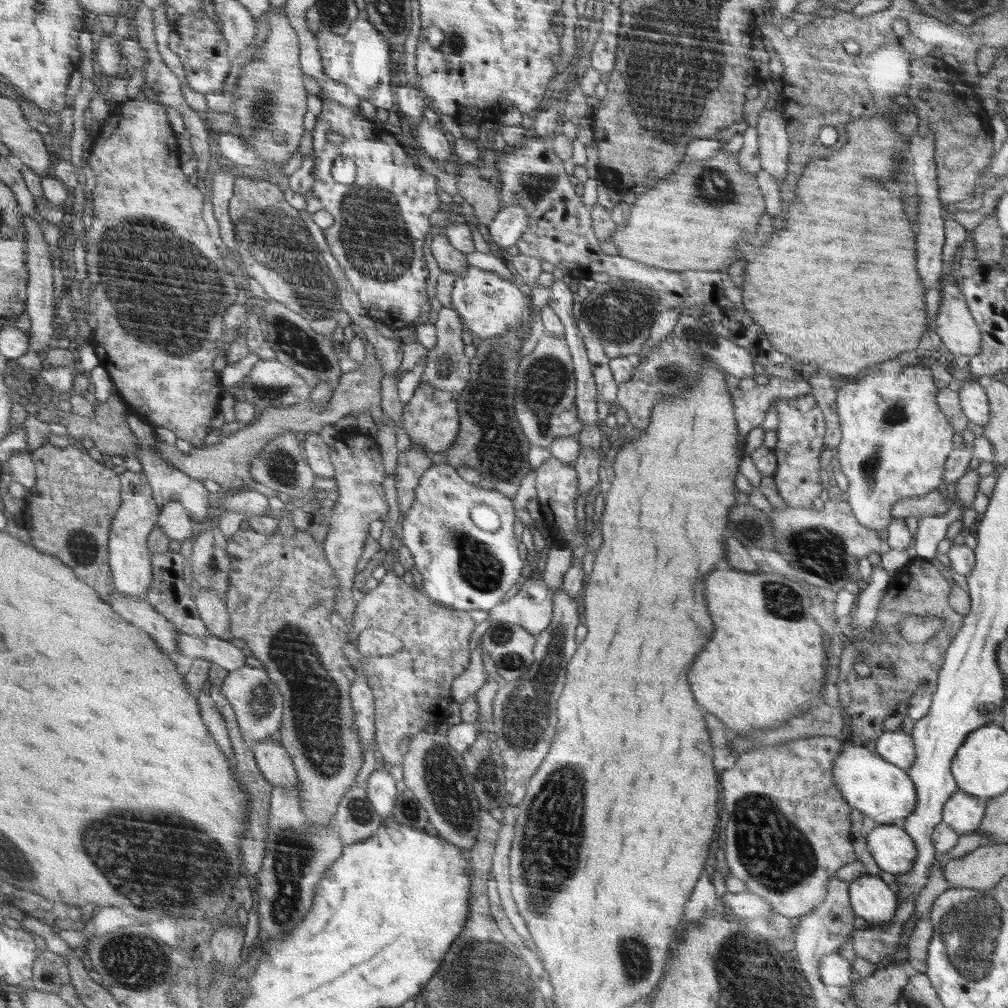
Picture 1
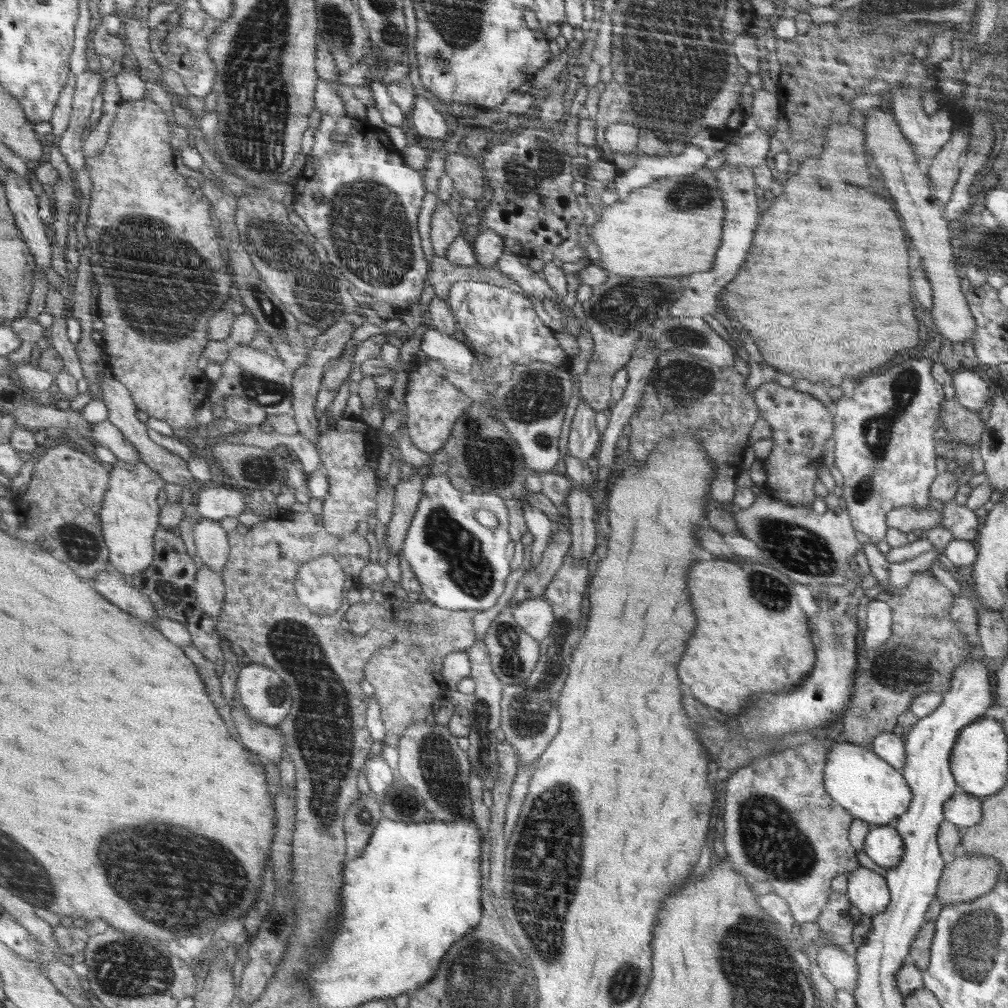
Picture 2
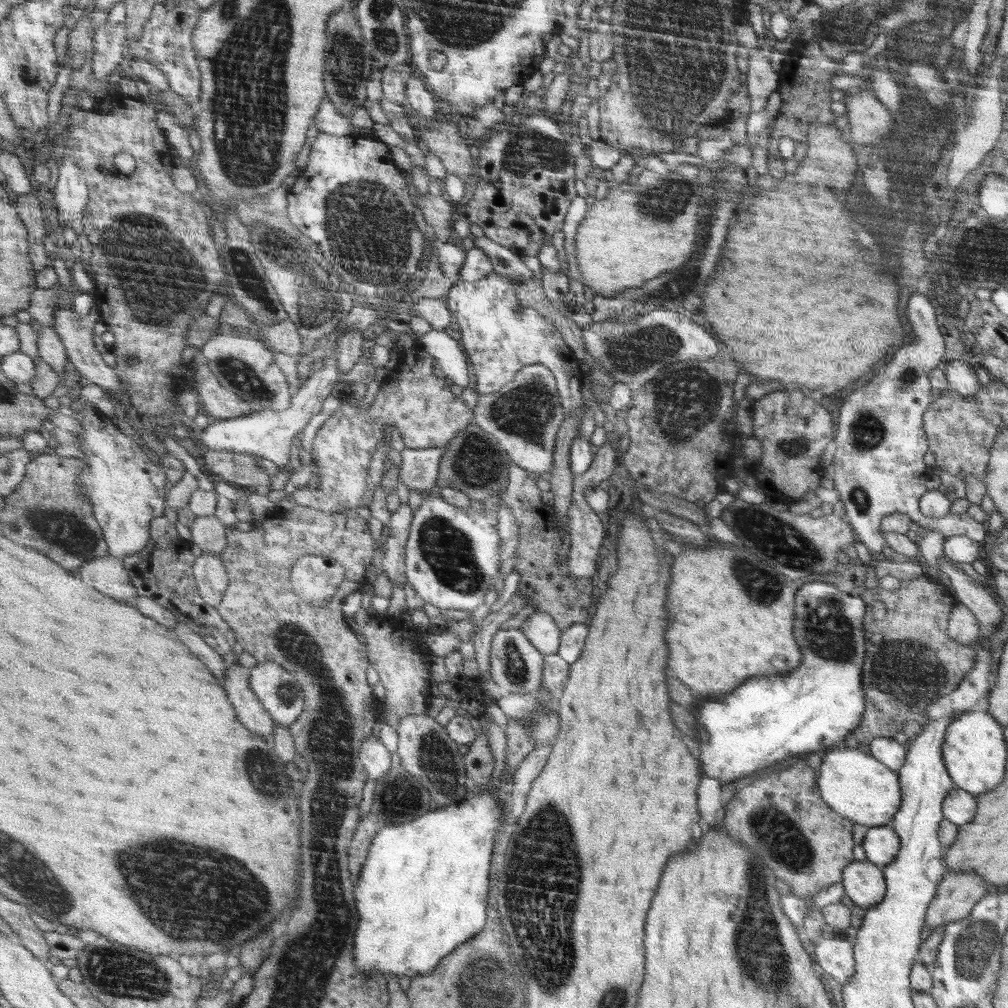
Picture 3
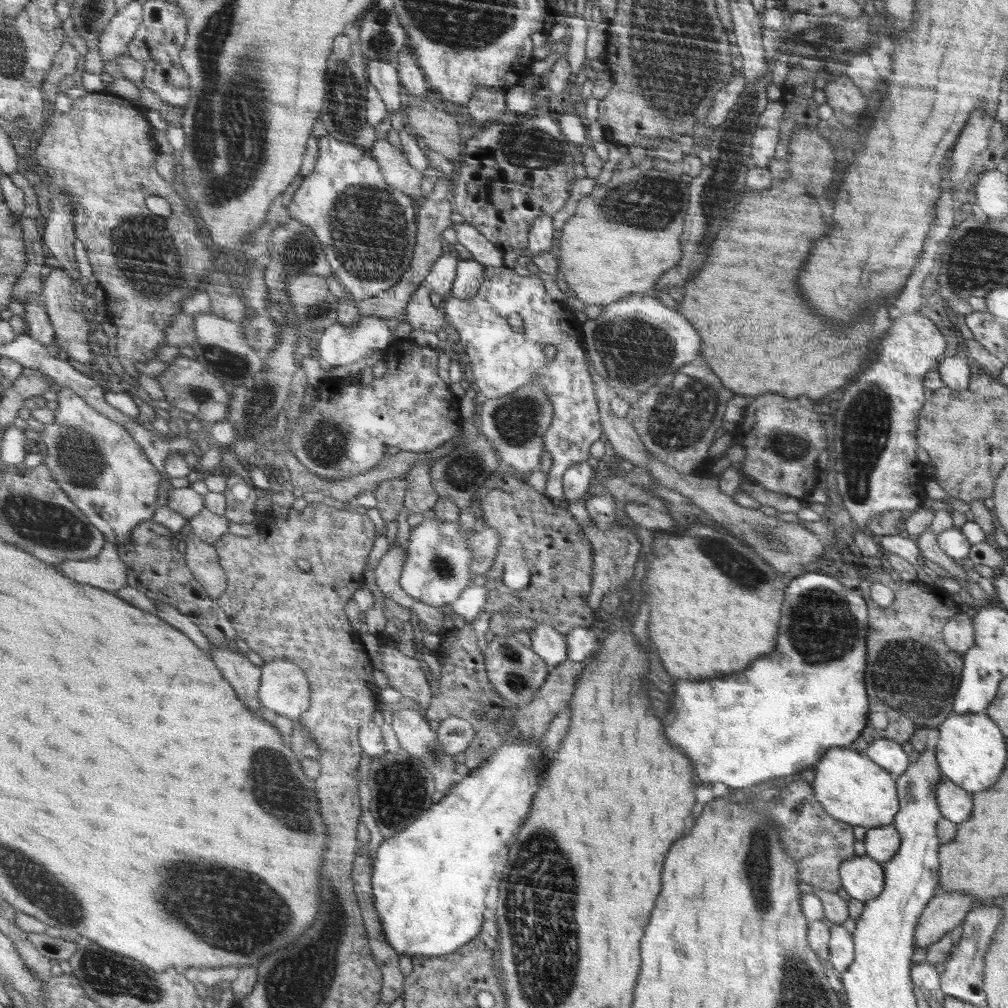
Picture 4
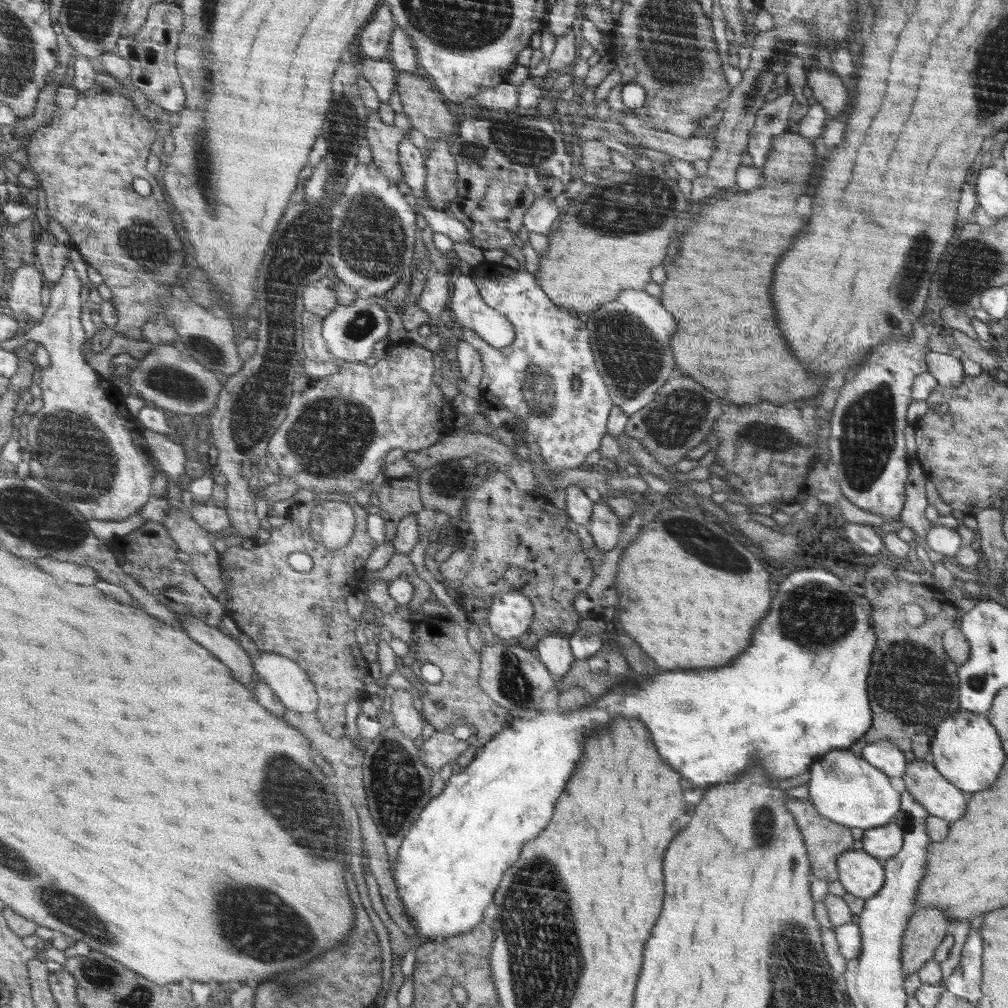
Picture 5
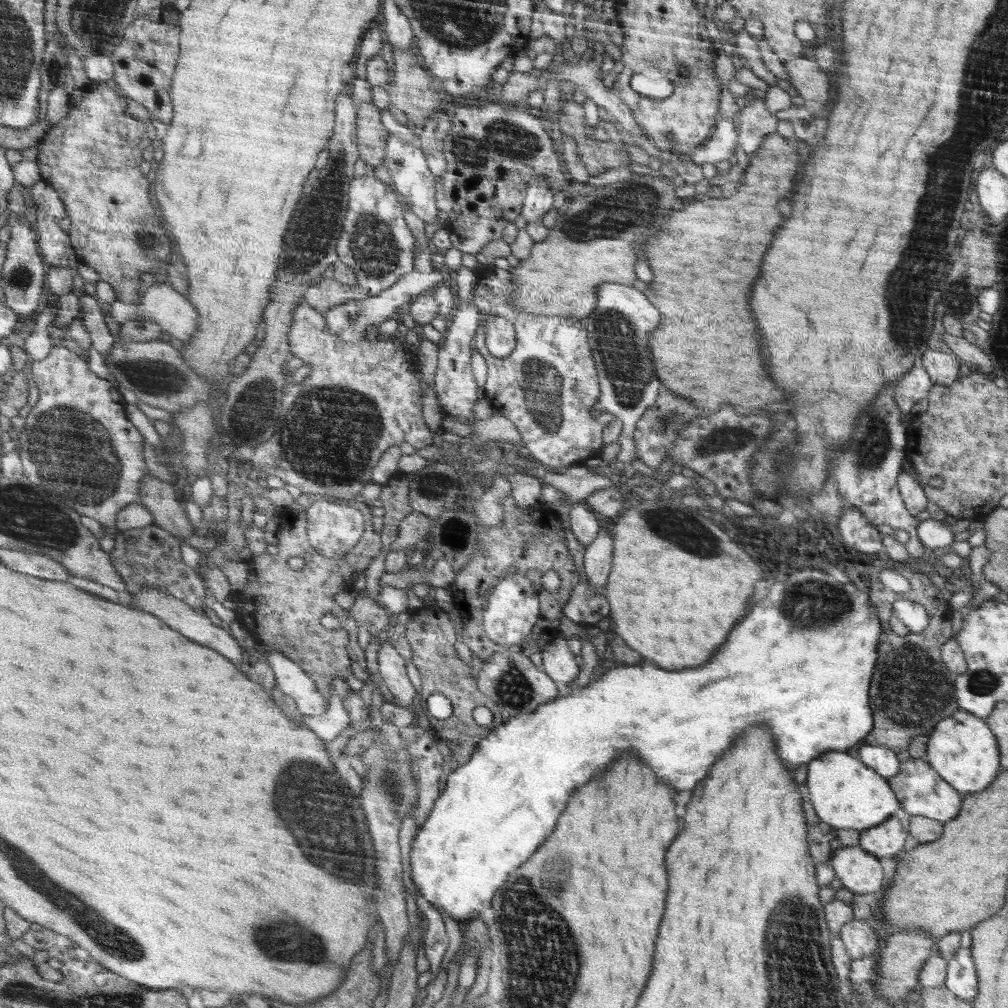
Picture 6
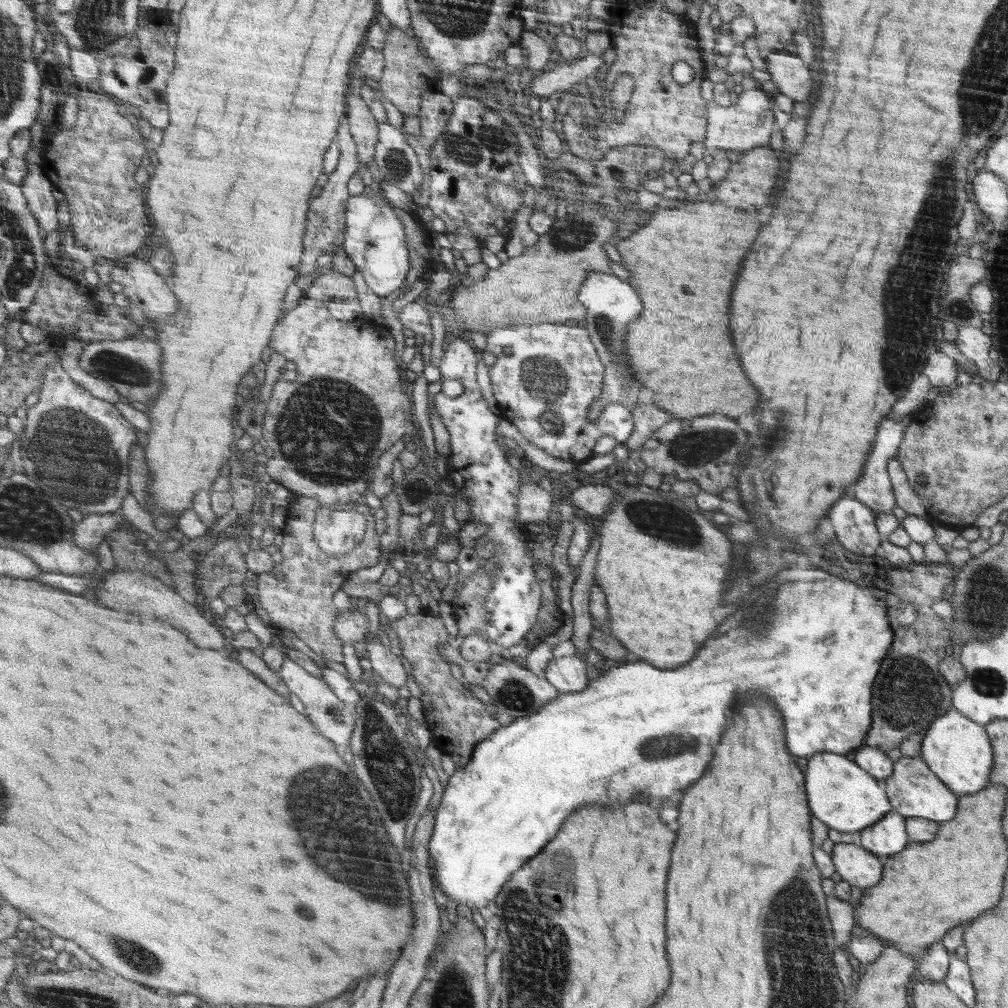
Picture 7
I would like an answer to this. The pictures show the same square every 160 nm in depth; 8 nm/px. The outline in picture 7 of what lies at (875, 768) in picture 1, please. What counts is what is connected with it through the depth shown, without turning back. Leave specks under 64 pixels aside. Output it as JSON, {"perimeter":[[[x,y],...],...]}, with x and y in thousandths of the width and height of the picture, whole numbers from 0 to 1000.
{"perimeter":[[[815,746],[815,750],[804,752],[800,762],[800,786],[808,810],[830,825],[858,824],[886,804],[877,775],[871,775],[848,755],[831,747]]]}

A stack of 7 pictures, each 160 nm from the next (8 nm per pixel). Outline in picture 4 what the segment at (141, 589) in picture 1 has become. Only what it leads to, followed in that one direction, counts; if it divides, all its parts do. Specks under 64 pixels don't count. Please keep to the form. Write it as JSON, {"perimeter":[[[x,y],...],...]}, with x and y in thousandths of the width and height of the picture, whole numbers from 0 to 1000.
{"perimeter":[[[53,385],[57,390],[58,405],[54,408],[54,419],[45,421],[44,426],[39,430],[44,438],[44,456],[41,460],[45,460],[50,465],[56,479],[103,530],[107,538],[112,541],[125,540],[128,537],[129,528],[141,517],[149,515],[158,504],[155,494],[158,494],[157,480],[162,470],[157,468],[157,464],[145,452],[140,440],[131,435],[123,423],[109,417],[104,411],[99,411],[70,385]]]}

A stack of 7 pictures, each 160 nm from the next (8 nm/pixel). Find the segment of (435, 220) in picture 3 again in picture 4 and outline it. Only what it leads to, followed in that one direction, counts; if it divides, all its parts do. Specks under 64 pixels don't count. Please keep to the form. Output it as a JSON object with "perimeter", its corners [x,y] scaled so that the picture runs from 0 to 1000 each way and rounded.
{"perimeter":[[[377,136],[369,145],[368,153],[371,160],[378,163],[378,171],[387,184],[407,191],[416,200],[422,195],[417,188],[418,179],[422,175],[411,169],[401,152],[389,145],[384,138]]]}

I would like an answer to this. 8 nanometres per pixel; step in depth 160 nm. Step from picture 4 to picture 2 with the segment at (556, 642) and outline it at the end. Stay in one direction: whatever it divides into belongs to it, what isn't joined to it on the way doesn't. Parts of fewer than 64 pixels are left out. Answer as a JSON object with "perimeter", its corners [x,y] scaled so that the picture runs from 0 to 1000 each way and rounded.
{"perimeter":[[[540,591],[517,595],[509,603],[511,617],[530,632],[530,635],[537,636],[546,630],[550,616],[553,611],[550,608],[549,599],[546,599]]]}

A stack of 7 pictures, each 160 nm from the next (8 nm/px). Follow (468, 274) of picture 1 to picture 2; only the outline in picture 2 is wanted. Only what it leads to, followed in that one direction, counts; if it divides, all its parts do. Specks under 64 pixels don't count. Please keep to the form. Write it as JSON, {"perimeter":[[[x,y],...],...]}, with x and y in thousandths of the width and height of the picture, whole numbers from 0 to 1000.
{"perimeter":[[[464,277],[450,281],[442,299],[467,348],[473,355],[480,357],[480,366],[481,363],[494,365],[531,358],[558,364],[566,356],[550,328],[538,320],[522,292]]]}

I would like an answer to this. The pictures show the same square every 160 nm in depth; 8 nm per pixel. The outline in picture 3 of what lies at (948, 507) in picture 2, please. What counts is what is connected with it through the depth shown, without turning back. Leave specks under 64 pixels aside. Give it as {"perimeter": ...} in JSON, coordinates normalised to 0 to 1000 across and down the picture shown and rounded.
{"perimeter":[[[905,292],[899,308],[899,315],[905,323],[905,339],[896,341],[895,345],[887,348],[883,359],[879,359],[871,368],[864,371],[854,380],[853,384],[841,392],[835,401],[831,413],[831,427],[827,436],[828,449],[826,460],[822,466],[827,476],[827,484],[831,487],[832,495],[837,499],[838,510],[843,514],[843,520],[853,534],[853,539],[858,540],[863,548],[873,549],[878,541],[877,528],[874,527],[874,516],[879,511],[886,509],[900,510],[905,517],[912,521],[921,522],[923,525],[935,525],[938,533],[959,532],[968,538],[973,538],[981,533],[978,521],[969,518],[958,508],[946,510],[941,508],[935,514],[917,514],[914,509],[913,498],[920,487],[919,476],[926,470],[926,466],[917,460],[917,450],[921,446],[920,433],[917,433],[917,411],[923,400],[929,395],[924,387],[922,369],[931,362],[936,361],[937,334],[929,320],[929,307],[921,295],[915,292]]]}

